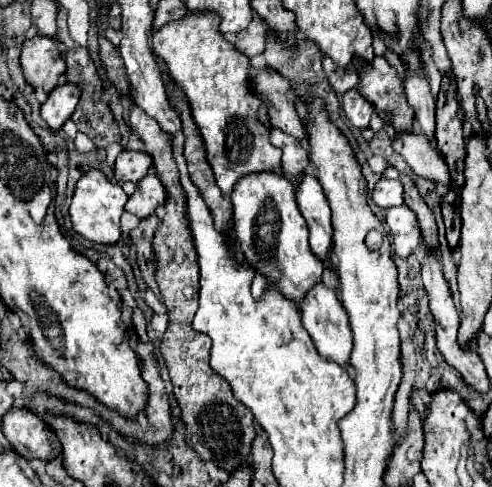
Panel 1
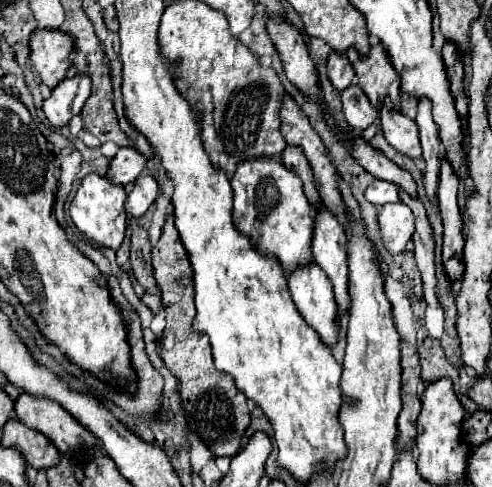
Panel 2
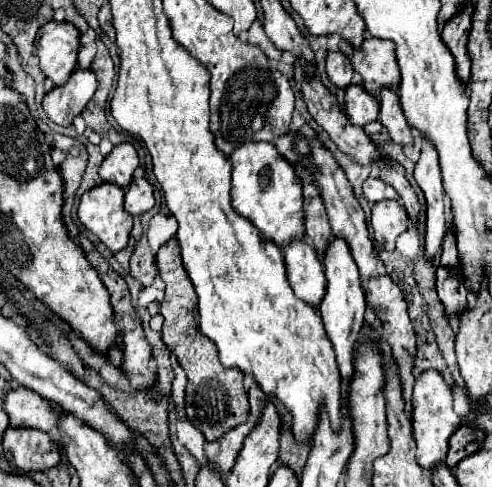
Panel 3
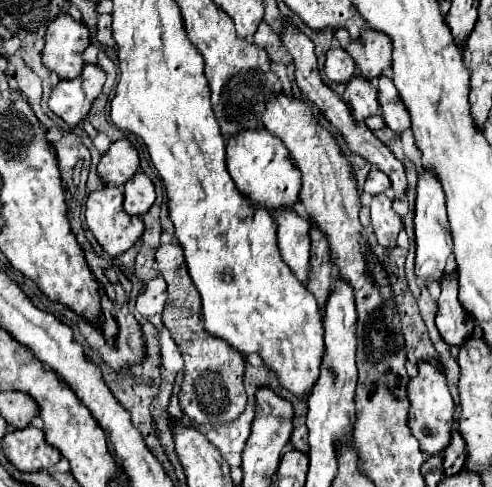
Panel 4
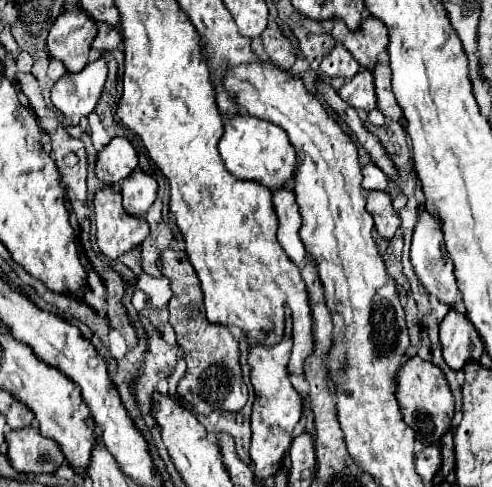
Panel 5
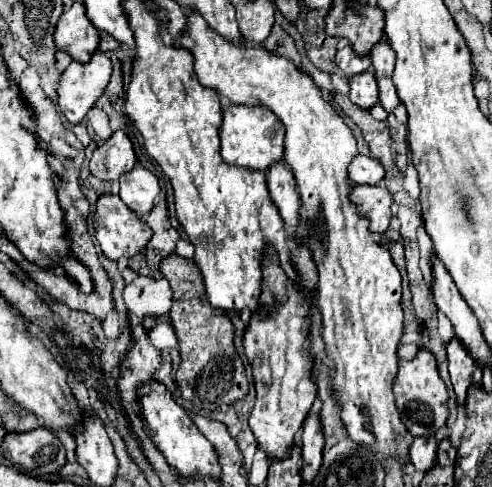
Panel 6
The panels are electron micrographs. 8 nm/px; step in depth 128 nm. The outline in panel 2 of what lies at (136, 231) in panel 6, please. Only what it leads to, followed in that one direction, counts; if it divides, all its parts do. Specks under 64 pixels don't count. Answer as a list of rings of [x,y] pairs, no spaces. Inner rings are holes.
[[[94,172],[94,174],[84,176],[84,180],[70,204],[70,218],[72,218],[74,226],[82,234],[86,234],[90,240],[94,240],[100,246],[118,250],[118,246],[124,240],[124,232],[126,232],[124,200],[126,200],[126,192],[122,186],[112,184],[108,178]]]

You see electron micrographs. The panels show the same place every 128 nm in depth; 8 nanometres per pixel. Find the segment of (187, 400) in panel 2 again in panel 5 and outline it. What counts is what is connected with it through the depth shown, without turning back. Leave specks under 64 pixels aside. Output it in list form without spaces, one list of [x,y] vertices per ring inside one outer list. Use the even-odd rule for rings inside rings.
[[[172,248],[160,254],[162,274],[170,280],[174,296],[170,298],[170,324],[176,332],[178,344],[184,350],[184,360],[188,364],[184,378],[178,384],[178,394],[188,400],[198,414],[208,416],[214,410],[220,412],[240,412],[246,404],[248,390],[242,380],[240,370],[240,350],[238,342],[232,338],[230,330],[218,324],[208,324],[202,306],[200,280],[188,262],[186,252],[176,252]]]

